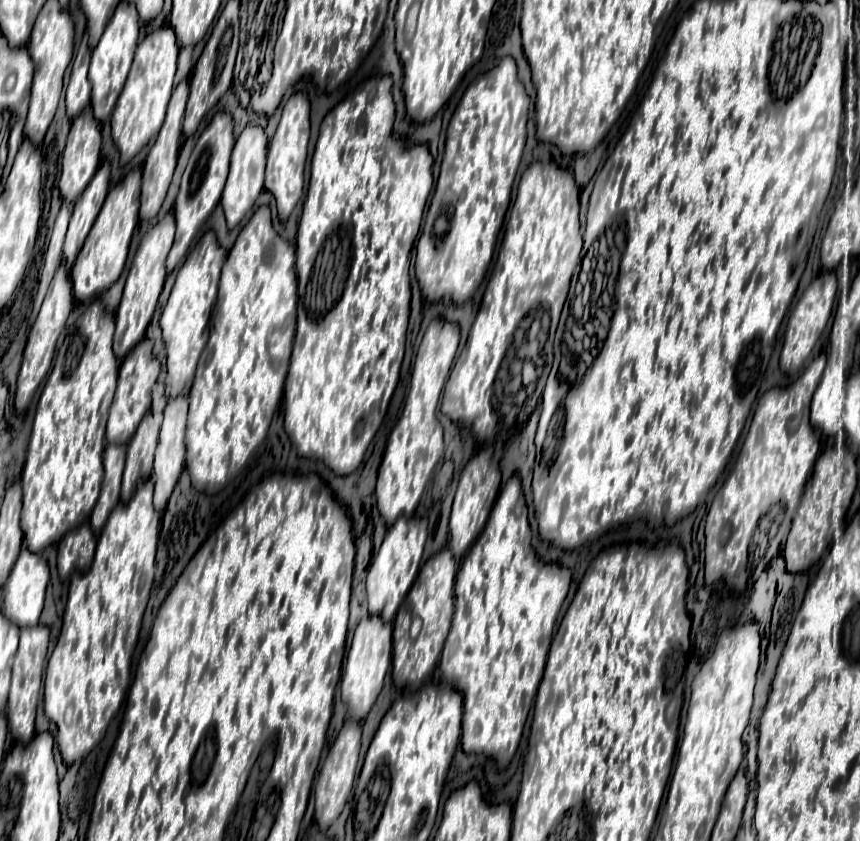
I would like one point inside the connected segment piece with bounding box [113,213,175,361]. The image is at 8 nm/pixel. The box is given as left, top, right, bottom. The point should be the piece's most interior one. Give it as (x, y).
(145, 282)

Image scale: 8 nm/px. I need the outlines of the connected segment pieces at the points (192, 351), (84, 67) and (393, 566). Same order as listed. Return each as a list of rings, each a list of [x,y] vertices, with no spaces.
[[[209,231],[203,235],[203,239],[191,249],[187,261],[181,265],[175,287],[171,291],[171,297],[163,309],[161,315],[161,331],[163,331],[163,343],[165,343],[165,357],[167,357],[167,377],[165,377],[165,403],[187,395],[195,369],[199,363],[199,357],[209,341],[209,321],[213,307],[217,303],[217,291],[219,291],[219,277],[221,267],[225,263],[225,251],[219,247],[215,233]]]
[[[83,35],[83,41],[79,45],[75,63],[73,63],[73,73],[71,81],[67,87],[67,117],[73,121],[79,117],[91,101],[91,83],[89,83],[89,63],[91,63],[91,49],[87,45],[87,35]]]
[[[403,517],[387,531],[385,541],[379,549],[379,553],[373,557],[369,565],[369,575],[367,575],[367,597],[369,597],[369,609],[373,615],[381,617],[385,623],[393,621],[401,601],[405,599],[407,591],[411,589],[419,567],[421,567],[421,555],[427,539],[427,521],[411,517],[405,521]]]

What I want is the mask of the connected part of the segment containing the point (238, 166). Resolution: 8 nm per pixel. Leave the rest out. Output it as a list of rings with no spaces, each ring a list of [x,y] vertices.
[[[247,127],[235,147],[233,147],[233,155],[231,155],[231,171],[229,171],[229,179],[221,197],[221,205],[225,211],[225,219],[227,219],[227,227],[235,229],[243,217],[253,209],[257,197],[263,193],[263,183],[265,183],[265,159],[267,157],[267,135],[261,127]]]

